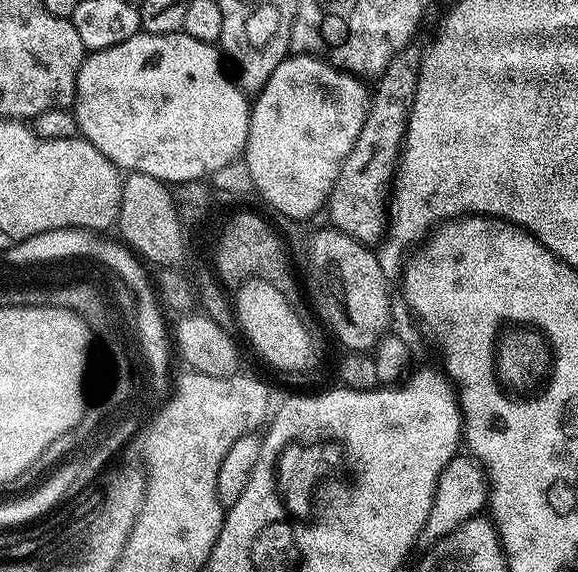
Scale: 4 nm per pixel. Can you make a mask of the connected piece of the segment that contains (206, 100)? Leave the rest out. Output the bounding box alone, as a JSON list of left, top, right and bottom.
[72,31,251,183]

